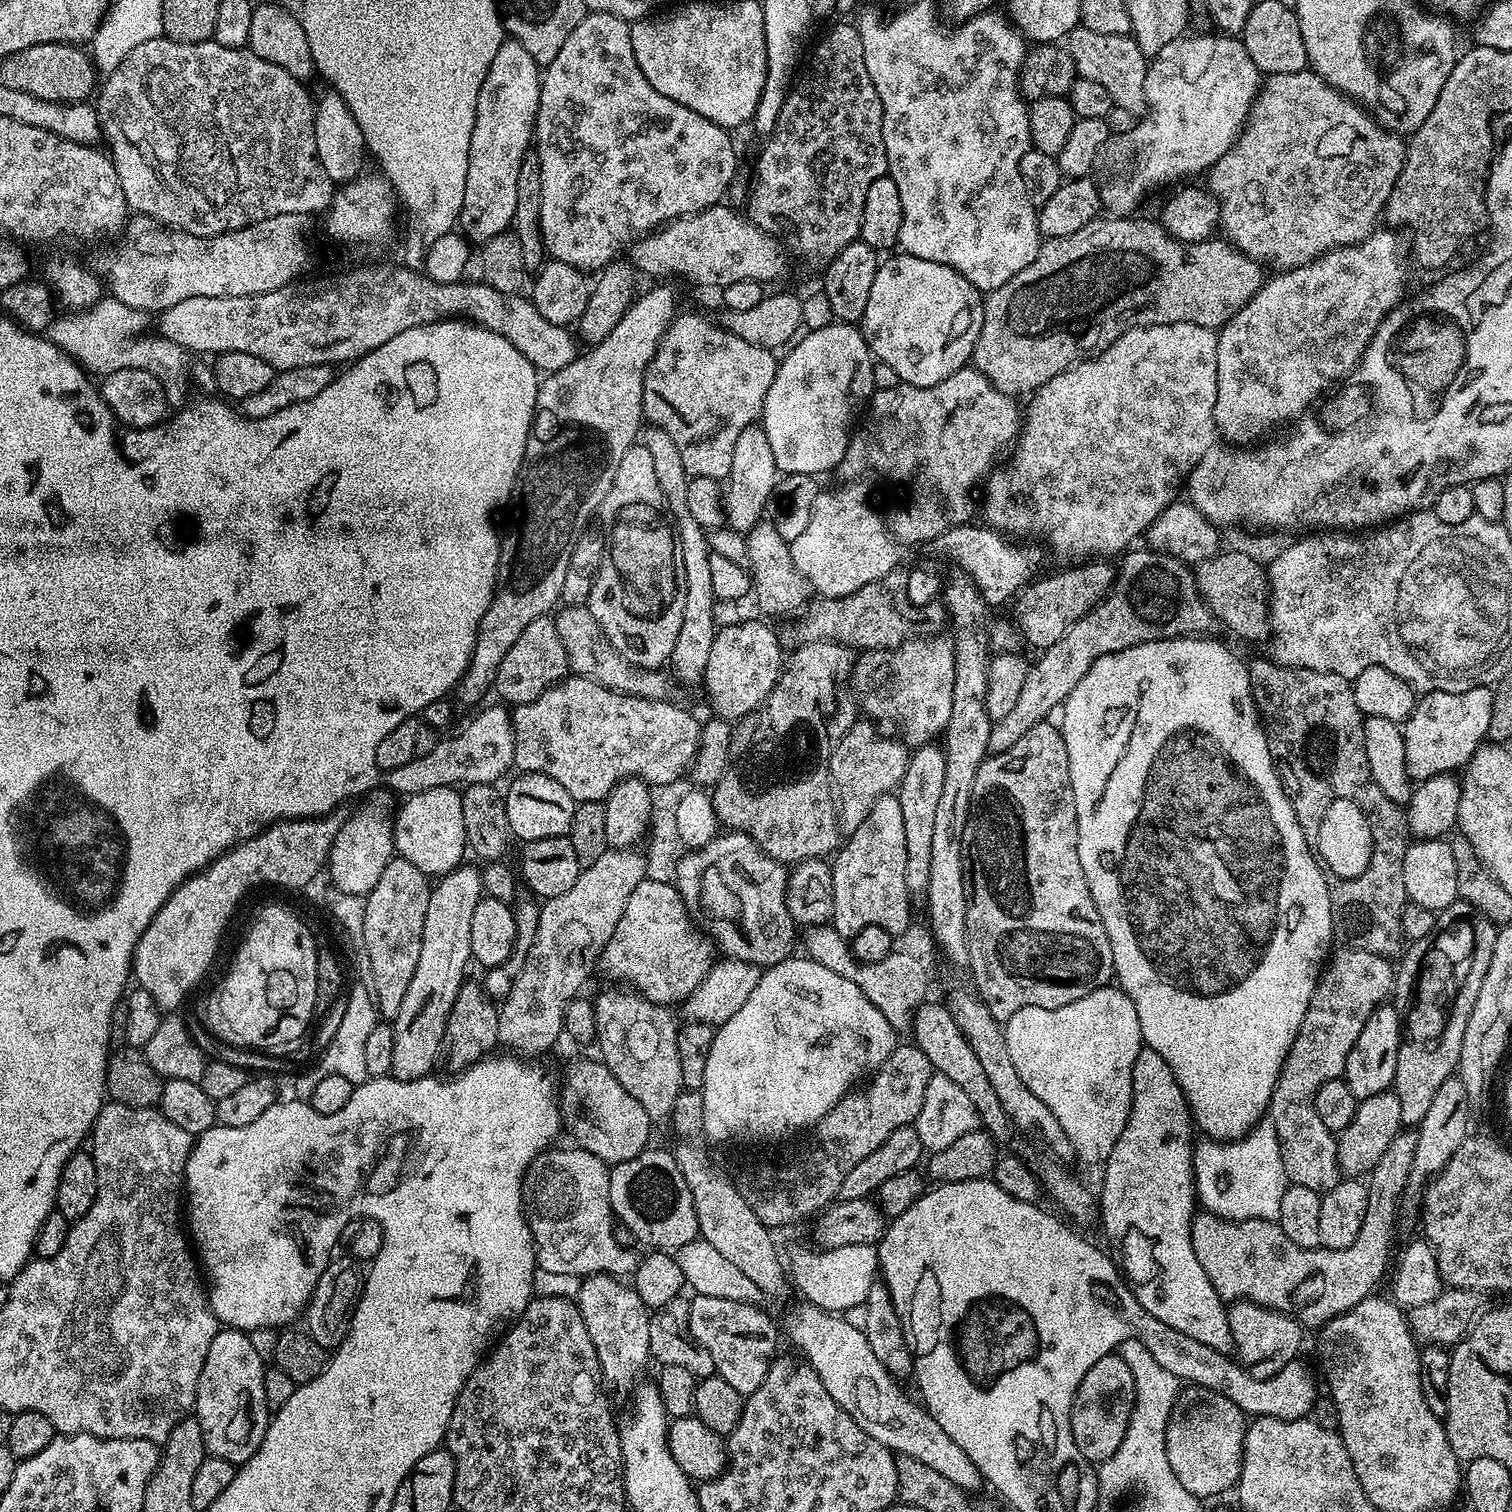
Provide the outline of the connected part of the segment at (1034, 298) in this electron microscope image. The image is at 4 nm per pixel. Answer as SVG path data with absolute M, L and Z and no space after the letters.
M1097 218L1092 220L1082 230L1074 230L1074 234L1065 236L1054 236L1045 239L1040 245L1038 254L1026 270L1018 270L1010 282L998 286L995 290L987 293L984 301L984 317L982 318L982 330L978 334L978 342L972 351L971 363L980 371L988 381L998 390L1002 390L1007 396L1020 398L1023 392L1035 393L1037 388L1043 384L1049 384L1055 376L1060 376L1073 364L1079 364L1081 360L1095 357L1105 352L1116 339L1126 330L1131 328L1149 328L1155 324L1177 324L1178 322L1190 322L1194 326L1202 326L1219 330L1223 328L1242 306L1246 306L1258 294L1258 290L1266 283L1265 269L1261 261L1251 260L1246 254L1242 254L1234 245L1223 238L1213 238L1187 244L1181 240L1175 240L1169 232L1165 231L1162 225L1155 219L1132 220L1136 218Z

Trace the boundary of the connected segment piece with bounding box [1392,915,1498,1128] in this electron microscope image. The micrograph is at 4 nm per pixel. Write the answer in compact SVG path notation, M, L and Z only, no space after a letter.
M1477 915L1474 924L1474 959L1473 967L1466 978L1466 984L1456 1000L1448 1030L1440 1044L1432 1044L1428 1048L1404 1048L1404 1052L1398 1052L1397 1069L1395 1070L1395 1082L1392 1090L1399 1098L1402 1109L1403 1125L1408 1128L1417 1127L1422 1118L1426 1116L1430 1105L1442 1083L1451 1079L1457 1071L1460 1063L1461 1046L1465 1040L1467 1023L1474 1012L1474 1005L1478 1002L1478 993L1482 990L1482 982L1486 979L1486 970L1490 970L1490 958L1494 958L1494 942L1496 941L1497 925L1486 917Z

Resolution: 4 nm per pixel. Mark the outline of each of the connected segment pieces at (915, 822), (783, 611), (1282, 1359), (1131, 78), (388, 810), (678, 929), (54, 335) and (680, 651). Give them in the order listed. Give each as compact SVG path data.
M933 742L924 744L909 755L906 774L900 779L898 795L902 806L902 822L906 833L906 886L908 895L924 898L930 882L930 857L932 857L932 835L934 817L942 785L946 778L946 758L943 747Z
M772 522L755 524L744 536L744 541L748 555L746 568L752 578L751 595L756 596L757 606L765 612L763 615L795 617L809 603L813 590L807 578L794 566L789 541L778 534L775 523Z
M1234 1300L1227 1305L1230 1334L1235 1359L1259 1380L1270 1378L1282 1370L1291 1360L1301 1355L1305 1329L1292 1316L1282 1314L1273 1308L1255 1304L1253 1300Z
M1078 26L1066 38L1066 47L1074 60L1076 73L1084 78L1101 83L1110 93L1115 107L1143 113L1145 102L1145 76L1148 73L1148 58L1129 35L1099 34L1089 28Z
M375 790L367 793L364 805L349 820L341 823L338 834L330 846L330 854L326 861L326 876L332 879L332 888L338 892L346 892L365 897L374 886L378 886L378 878L382 878L382 870L394 858L394 819L393 793L388 790Z
M645 878L634 886L634 894L630 894L630 902L626 902L626 910L602 950L598 968L612 979L609 981L623 982L650 1002L680 1006L712 969L714 945L694 926L675 883L652 879Z
M102 298L89 308L64 315L56 319L48 329L47 339L55 342L69 356L79 361L89 373L100 372L101 377L106 377L114 370L123 368L150 370L150 374L154 374L154 378L162 382L169 405L180 406L189 399L187 360L189 357L185 349L179 348L174 342L159 334L136 336L147 326L150 320L149 313L134 310L134 306L126 306L126 302Z
M648 426L643 429L642 443L646 446L646 450L650 450L650 455L652 455L654 474L658 477L658 487L662 489L664 503L670 513L671 519L674 521L676 535L680 541L680 549L682 550L682 566L686 570L686 606L682 606L682 626L678 630L678 638L674 642L670 668L674 676L674 671L676 671L676 676L682 683L696 683L697 685L704 679L706 662L710 659L710 646L714 646L714 638L718 631L716 623L714 622L714 610L716 609L718 601L714 594L714 589L710 587L710 558L713 553L710 536L705 529L698 526L698 522L694 522L694 518L690 515L690 509L686 506L686 486L688 485L690 477L686 466L682 462L682 454L678 454L678 446L674 442L674 438L670 438L670 434L666 434L666 430Z

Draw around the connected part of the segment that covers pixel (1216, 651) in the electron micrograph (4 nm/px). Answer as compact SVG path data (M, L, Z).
M1196 634L1178 636L1174 640L1155 640L1138 646L1130 646L1126 650L1118 650L1098 658L1098 662L1094 662L1094 666L1090 666L1090 670L1086 670L1082 682L1078 682L1078 686L1074 686L1074 690L1063 703L1066 710L1066 722L1062 731L1070 766L1070 782L1074 790L1074 806L1078 814L1078 862L1082 862L1082 874L1086 874L1086 886L1090 886L1094 906L1098 906L1098 914L1102 918L1102 922L1106 926L1106 934L1110 938L1112 966L1118 987L1121 992L1126 993L1130 1002L1134 1002L1134 1010L1138 1010L1141 1041L1158 1054L1162 1054L1162 1058L1166 1058L1170 1070L1174 1070L1174 1074L1178 1078L1178 1086L1182 1086L1182 1094L1186 1098L1188 1107L1192 1110L1195 1127L1199 1131L1201 1128L1204 1131L1201 1133L1205 1137L1225 1141L1241 1140L1251 1128L1256 1127L1258 1121L1265 1119L1268 1103L1274 1094L1274 1086L1278 1082L1278 1074L1282 1070L1286 1054L1302 1026L1302 1018L1306 1018L1310 998L1314 994L1317 982L1320 981L1321 971L1333 951L1334 933L1332 931L1330 880L1321 861L1317 859L1310 847L1309 837L1308 840L1304 837L1304 832L1300 829L1301 817L1297 816L1296 811L1292 809L1292 801L1288 799L1288 793L1284 791L1284 786L1280 783L1280 773L1277 772L1276 765L1272 762L1268 740L1264 737L1264 725L1260 722L1260 713L1256 711L1256 703L1252 701L1248 665L1243 659L1240 661L1226 645L1208 639L1212 638L1201 638Z

